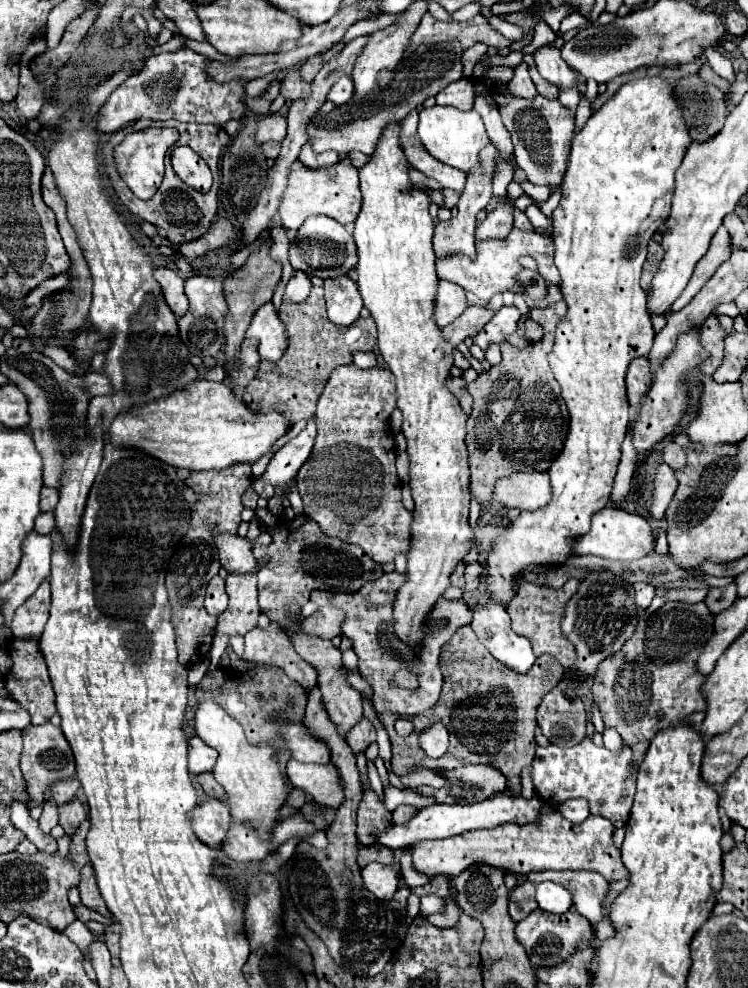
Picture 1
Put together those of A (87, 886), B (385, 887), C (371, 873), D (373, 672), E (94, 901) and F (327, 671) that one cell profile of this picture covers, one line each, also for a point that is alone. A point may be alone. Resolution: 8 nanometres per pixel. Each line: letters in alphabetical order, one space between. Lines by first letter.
A E
B C
D
F

